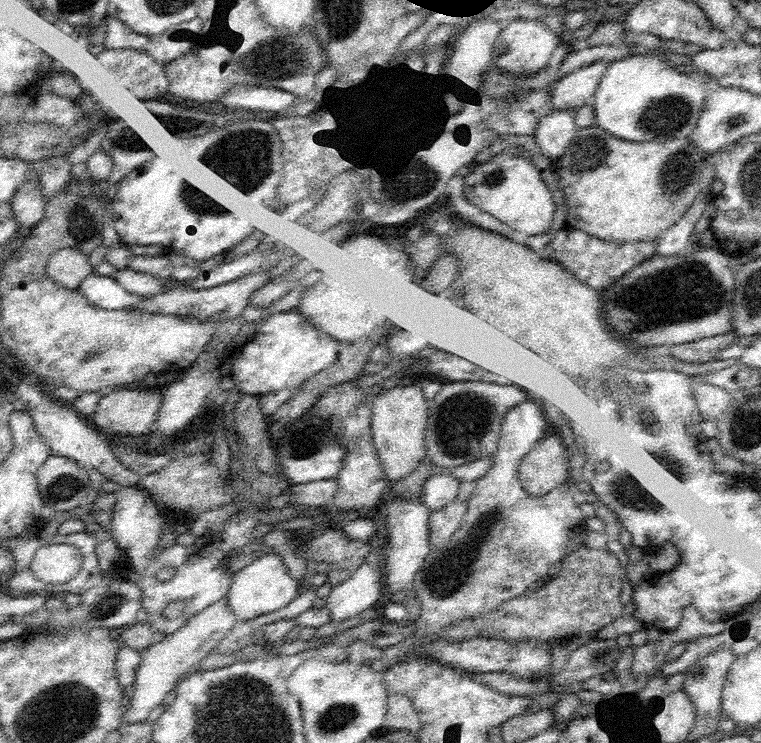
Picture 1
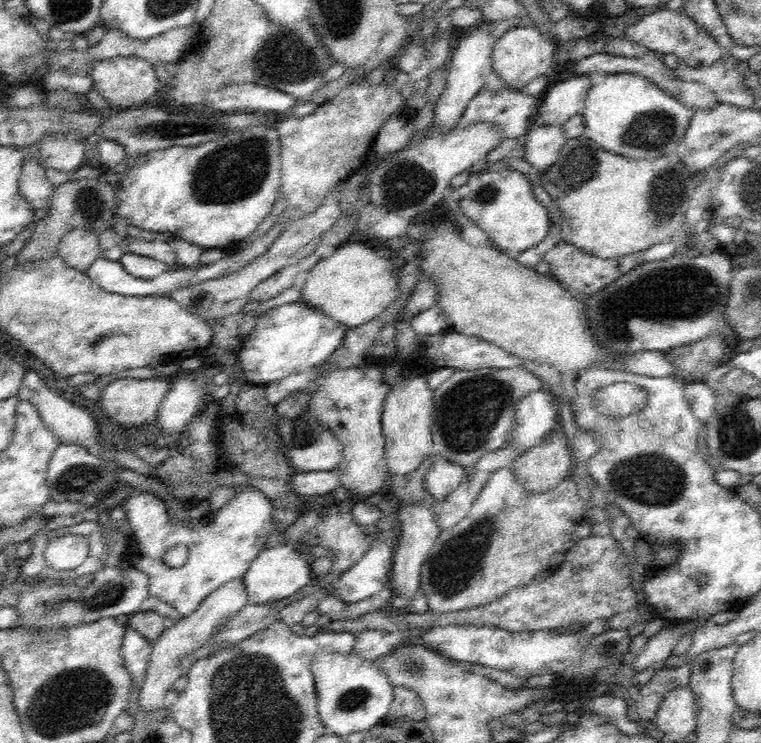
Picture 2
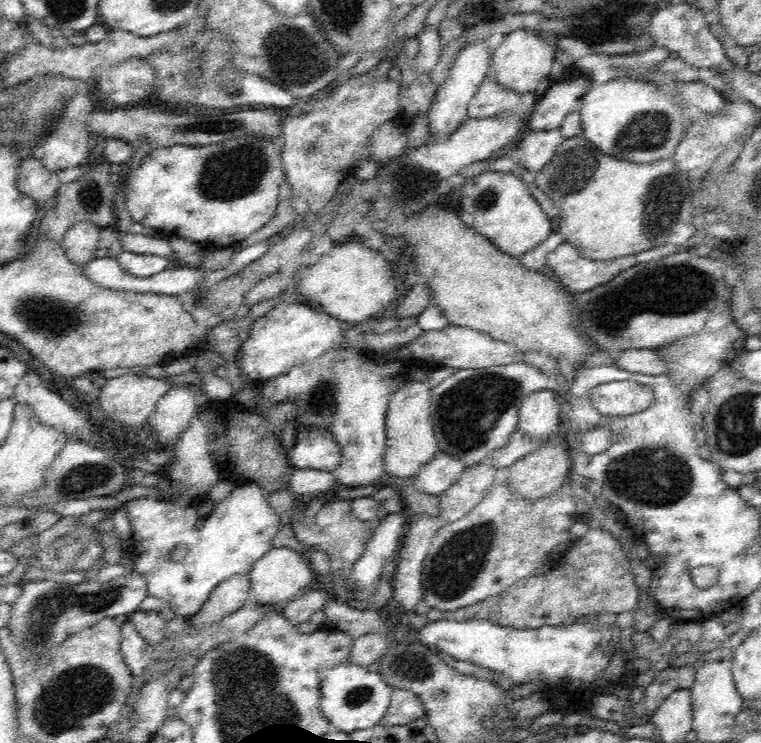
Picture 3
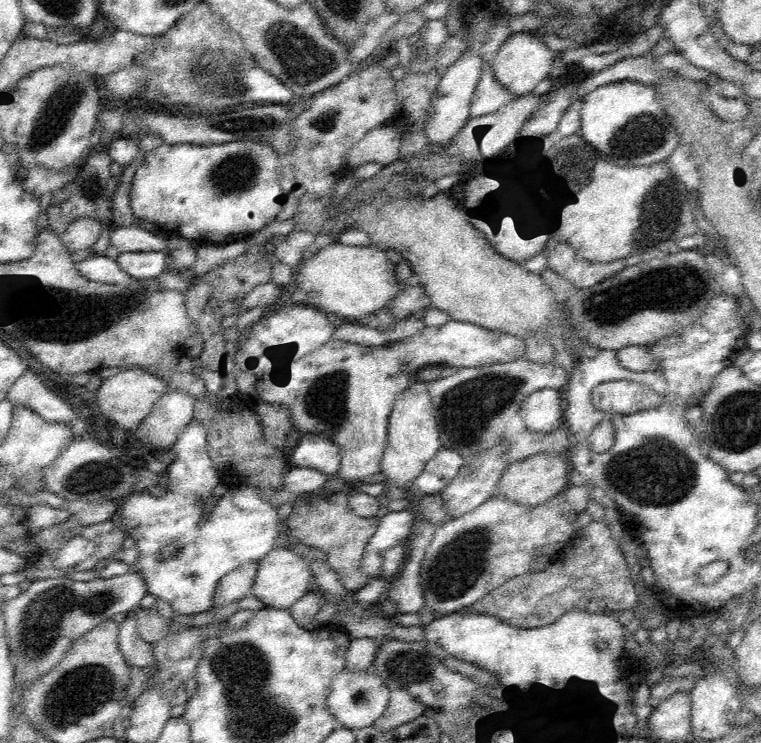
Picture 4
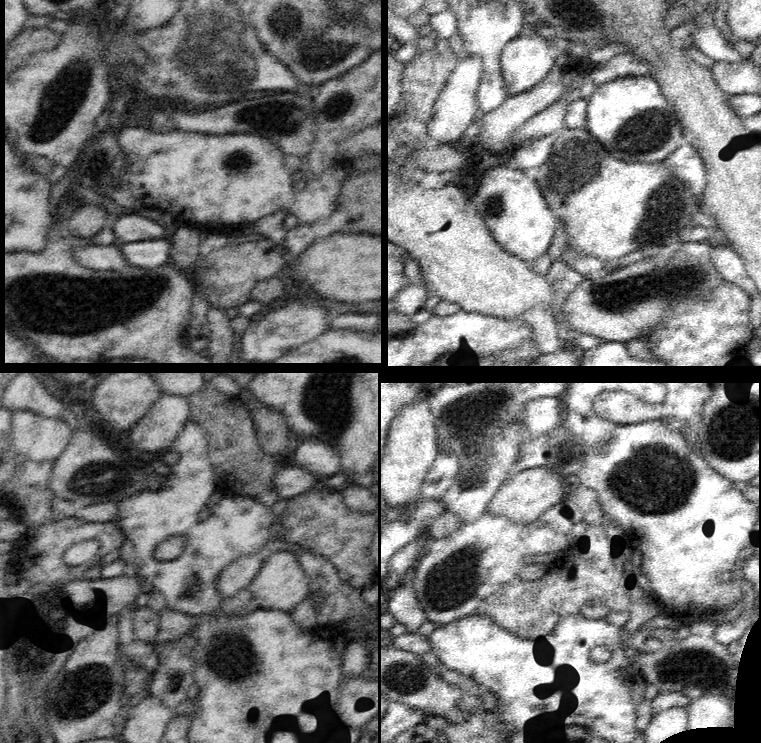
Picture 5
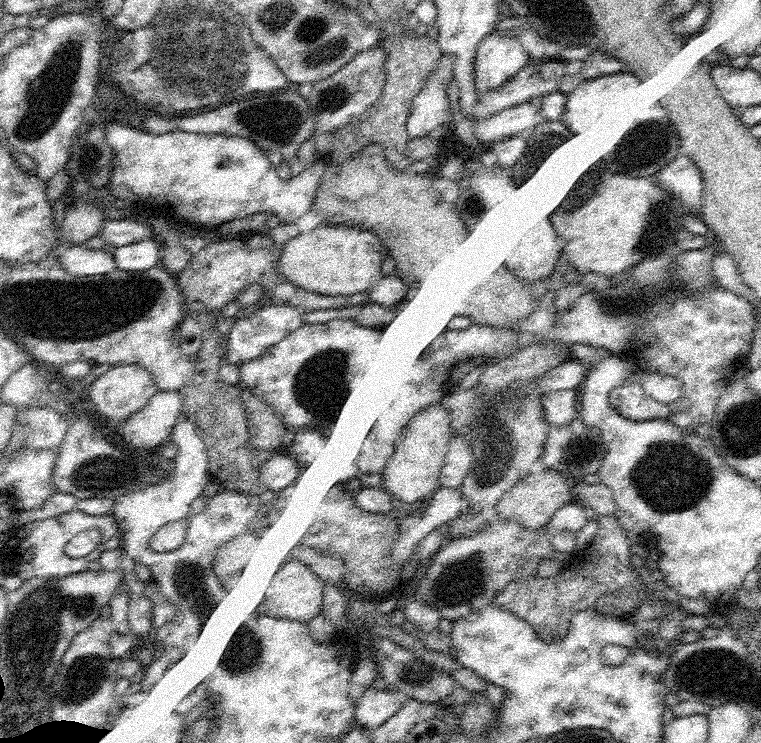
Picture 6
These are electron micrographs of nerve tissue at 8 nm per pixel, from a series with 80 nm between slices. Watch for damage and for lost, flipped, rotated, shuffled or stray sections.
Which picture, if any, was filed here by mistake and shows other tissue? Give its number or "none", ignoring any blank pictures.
none

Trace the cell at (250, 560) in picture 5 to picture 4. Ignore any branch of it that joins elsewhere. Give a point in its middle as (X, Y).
(239, 583)

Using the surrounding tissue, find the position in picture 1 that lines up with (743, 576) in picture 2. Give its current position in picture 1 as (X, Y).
(737, 585)

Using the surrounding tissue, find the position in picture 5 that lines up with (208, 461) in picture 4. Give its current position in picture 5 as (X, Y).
(205, 462)

